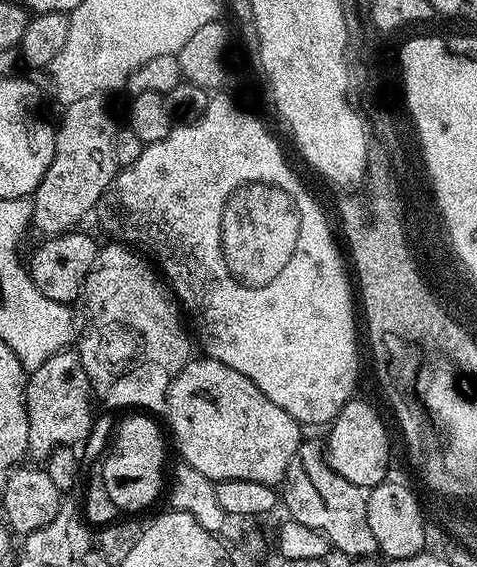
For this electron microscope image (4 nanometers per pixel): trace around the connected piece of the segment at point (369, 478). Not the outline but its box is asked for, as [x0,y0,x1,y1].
[324,398,389,490]

